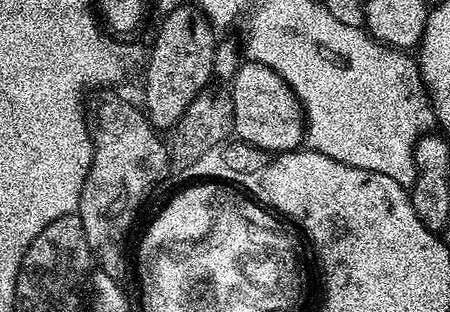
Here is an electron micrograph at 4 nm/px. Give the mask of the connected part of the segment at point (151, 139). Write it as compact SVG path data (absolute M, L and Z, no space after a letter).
M104 100L96 108L96 117L90 120L92 138L92 165L86 174L86 182L80 191L78 214L82 218L82 230L86 230L86 242L90 242L93 257L107 276L120 278L124 272L124 239L132 228L132 219L140 208L140 203L148 196L148 191L170 168L170 148L160 141L161 133L152 127L147 115L139 107L124 100Z

